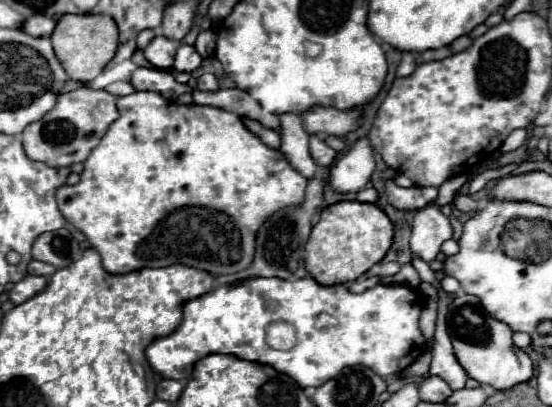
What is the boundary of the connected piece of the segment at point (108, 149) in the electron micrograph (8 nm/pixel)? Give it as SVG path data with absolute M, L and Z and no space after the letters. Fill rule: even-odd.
M157 92L119 96L117 110L119 118L83 162L79 182L57 190L61 214L85 234L101 254L103 268L111 274L171 264L195 266L213 276L241 272L253 260L259 224L275 208L303 200L307 178L293 170L279 150L265 146L251 134L241 118L231 112L199 104L177 104Z

